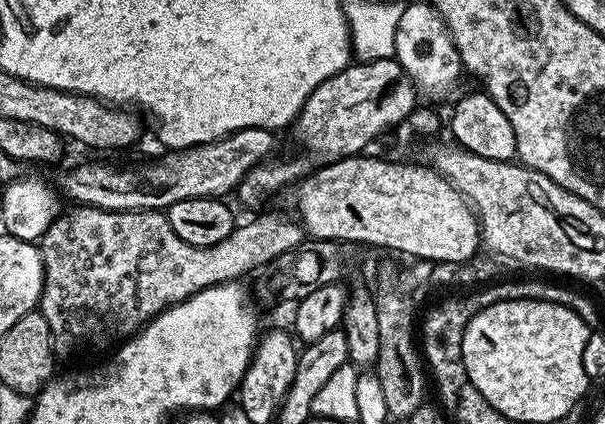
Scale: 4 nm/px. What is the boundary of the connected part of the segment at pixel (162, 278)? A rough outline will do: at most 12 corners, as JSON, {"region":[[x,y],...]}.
{"region":[[71,206],[42,229],[60,357],[305,239],[267,212],[217,246],[166,211]]}

